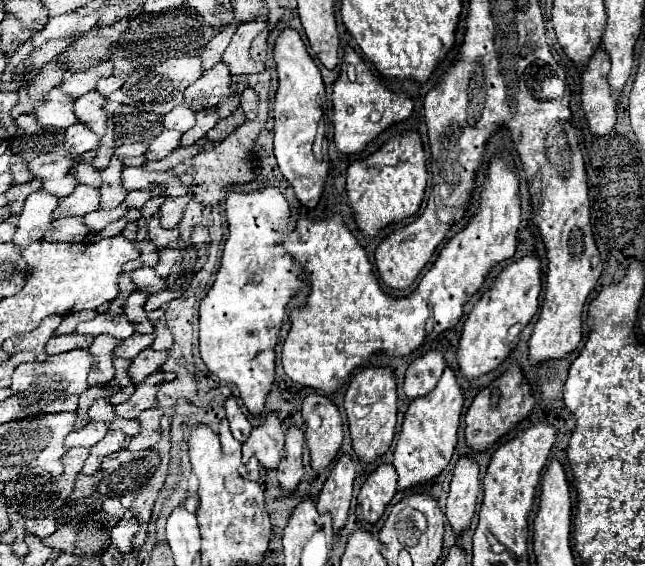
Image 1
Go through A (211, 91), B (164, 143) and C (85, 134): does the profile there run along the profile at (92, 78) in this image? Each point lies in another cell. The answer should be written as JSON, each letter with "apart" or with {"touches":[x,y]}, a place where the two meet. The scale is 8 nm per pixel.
{"A":"apart","B":"apart","C":"apart"}

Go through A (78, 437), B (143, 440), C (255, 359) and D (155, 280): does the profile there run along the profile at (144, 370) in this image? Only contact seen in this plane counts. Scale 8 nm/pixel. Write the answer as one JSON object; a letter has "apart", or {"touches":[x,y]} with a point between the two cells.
{"A":"apart","B":"apart","C":"apart","D":"apart"}

